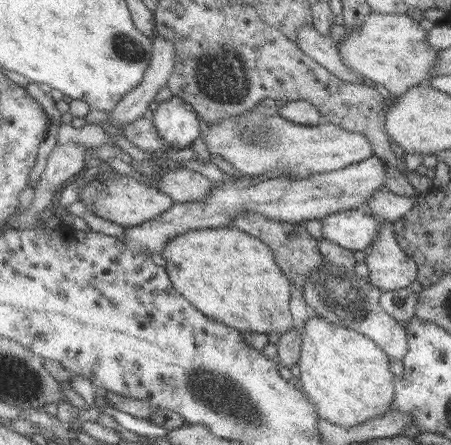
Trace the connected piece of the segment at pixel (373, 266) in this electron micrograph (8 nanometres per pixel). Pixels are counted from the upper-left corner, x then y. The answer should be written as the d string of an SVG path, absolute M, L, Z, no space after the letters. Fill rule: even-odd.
M383 221L377 237L366 250L367 281L381 292L410 287L417 278L417 264L399 247L393 223Z

